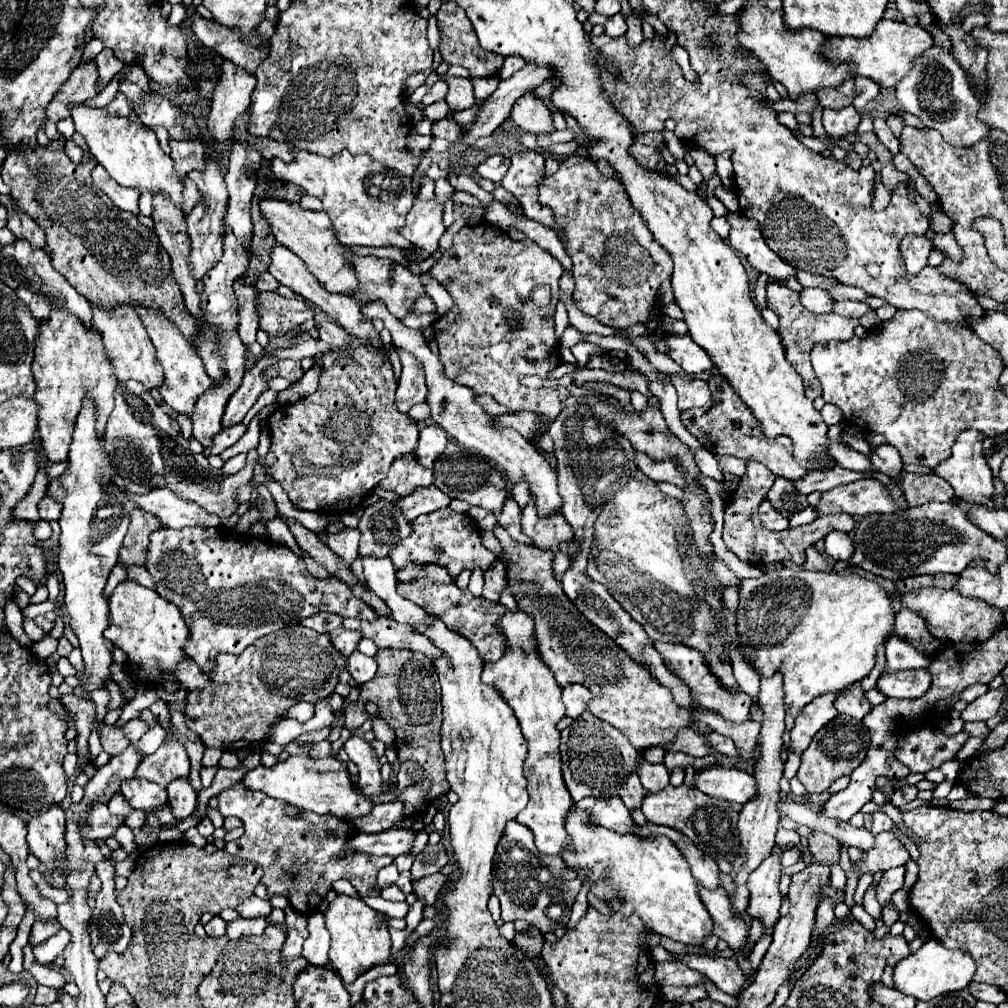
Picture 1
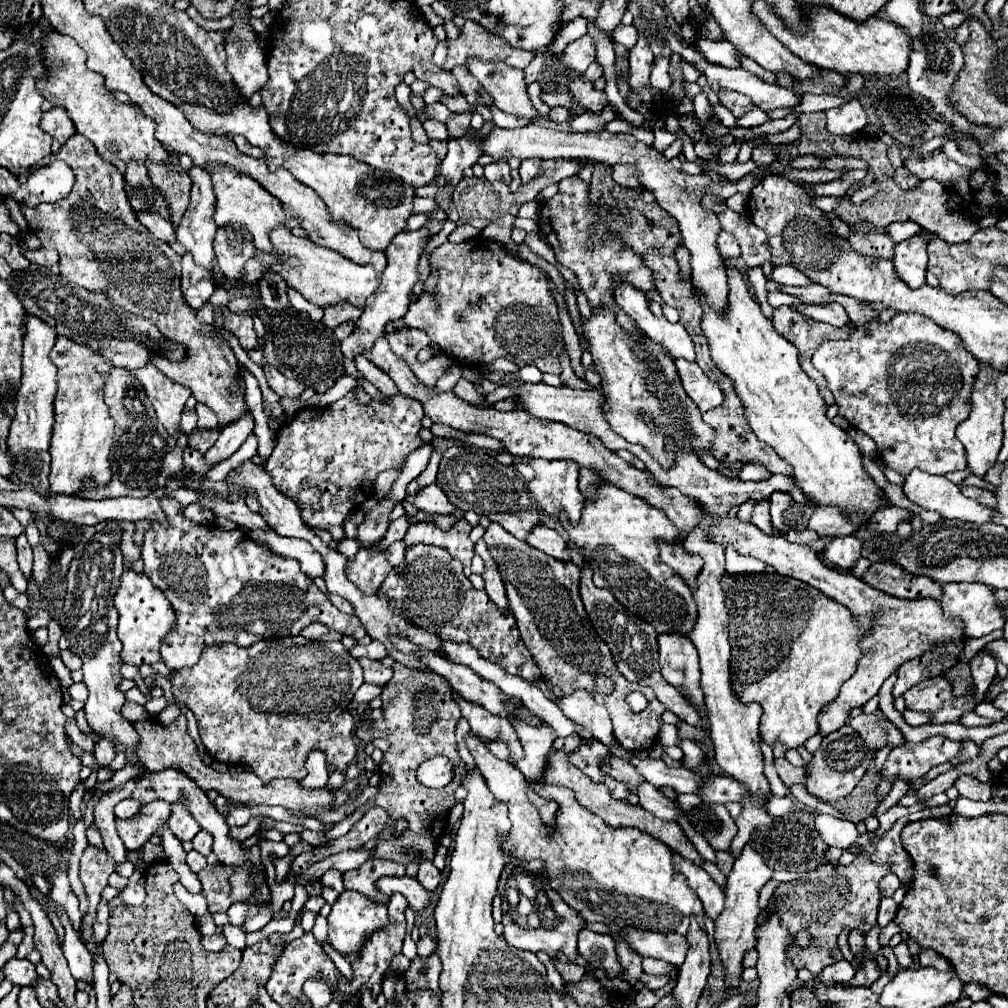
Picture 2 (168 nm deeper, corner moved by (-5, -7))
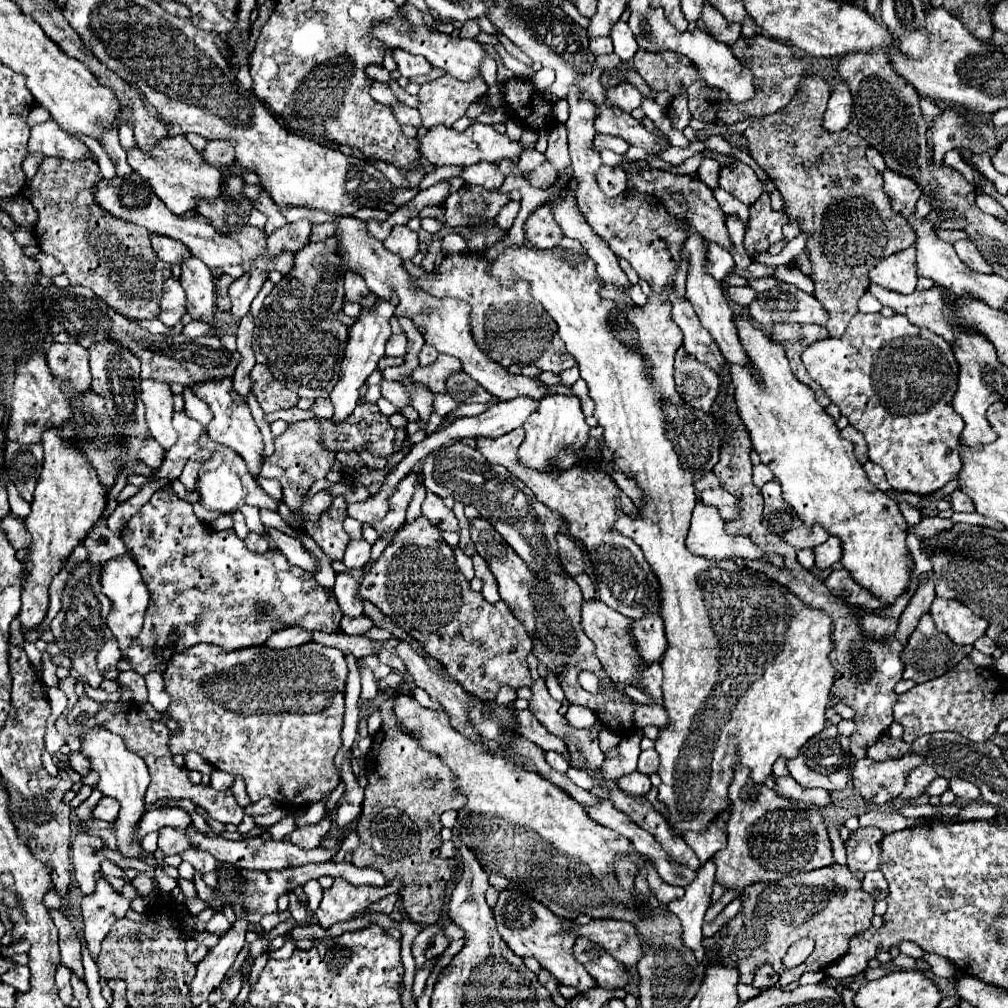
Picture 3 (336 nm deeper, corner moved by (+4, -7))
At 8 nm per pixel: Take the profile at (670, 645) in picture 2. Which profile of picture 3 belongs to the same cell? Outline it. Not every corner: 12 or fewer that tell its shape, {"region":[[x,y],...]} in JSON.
{"region":[[646,614],[630,624],[634,648],[648,662],[666,650],[664,622]]}

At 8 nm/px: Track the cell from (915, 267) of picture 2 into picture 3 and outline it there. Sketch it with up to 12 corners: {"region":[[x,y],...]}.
{"region":[[914,246],[878,262],[868,278],[898,294],[916,288]]}

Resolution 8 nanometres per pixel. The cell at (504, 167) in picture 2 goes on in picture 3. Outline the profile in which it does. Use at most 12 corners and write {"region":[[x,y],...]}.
{"region":[[490,162],[466,166],[460,178],[468,186],[498,190],[502,172]]}

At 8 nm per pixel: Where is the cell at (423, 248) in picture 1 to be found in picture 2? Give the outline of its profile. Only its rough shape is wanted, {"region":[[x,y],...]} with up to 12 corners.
{"region":[[399,232],[341,352],[353,360],[405,316],[431,232]]}

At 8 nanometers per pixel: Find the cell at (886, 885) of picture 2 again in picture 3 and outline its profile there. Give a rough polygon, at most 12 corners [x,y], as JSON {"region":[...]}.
{"region":[[880,870],[868,872],[862,888],[884,900],[888,882]]}

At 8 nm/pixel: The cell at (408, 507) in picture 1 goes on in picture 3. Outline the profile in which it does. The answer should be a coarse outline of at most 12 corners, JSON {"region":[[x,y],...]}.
{"region":[[352,540],[344,554],[346,568],[362,568],[370,560],[370,544]]}

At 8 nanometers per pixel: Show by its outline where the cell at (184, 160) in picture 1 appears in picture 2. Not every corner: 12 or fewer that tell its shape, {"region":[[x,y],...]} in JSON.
{"region":[[193,166],[191,200],[177,240],[197,264],[215,260],[215,192],[207,170]]}

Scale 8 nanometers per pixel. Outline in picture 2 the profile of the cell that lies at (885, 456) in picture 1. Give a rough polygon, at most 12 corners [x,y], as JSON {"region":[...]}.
{"region":[[905,476],[905,496],[943,518],[993,522],[995,510],[945,476]]}

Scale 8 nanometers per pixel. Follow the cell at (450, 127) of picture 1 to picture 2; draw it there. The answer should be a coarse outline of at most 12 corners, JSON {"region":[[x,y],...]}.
{"region":[[427,120],[423,128],[431,140],[447,140],[449,130],[443,122]]}

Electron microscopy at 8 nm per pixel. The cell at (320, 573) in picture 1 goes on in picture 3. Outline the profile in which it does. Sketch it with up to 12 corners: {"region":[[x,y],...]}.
{"region":[[366,616],[342,618],[348,636],[364,636],[374,624]]}

